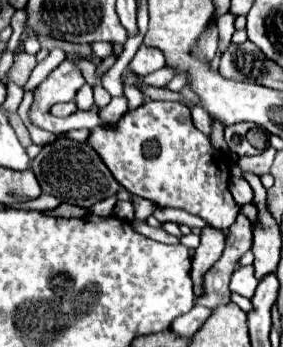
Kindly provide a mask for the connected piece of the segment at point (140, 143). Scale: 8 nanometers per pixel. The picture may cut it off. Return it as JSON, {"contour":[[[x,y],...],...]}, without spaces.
{"contour":[[[145,101],[137,111],[129,111],[127,115],[123,115],[123,119],[113,127],[95,127],[89,137],[89,145],[99,153],[117,183],[125,187],[131,195],[149,199],[159,207],[173,207],[183,209],[191,215],[199,215],[209,221],[211,227],[221,231],[227,231],[235,221],[235,215],[239,215],[239,205],[229,191],[231,155],[225,155],[223,151],[217,151],[213,147],[211,139],[193,125],[191,111],[183,103]]]}

